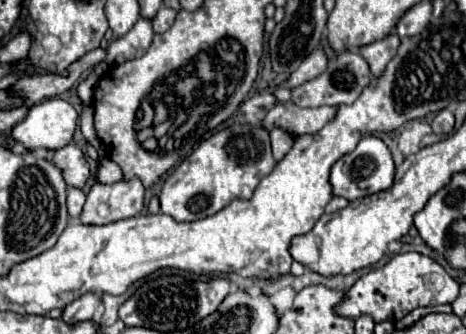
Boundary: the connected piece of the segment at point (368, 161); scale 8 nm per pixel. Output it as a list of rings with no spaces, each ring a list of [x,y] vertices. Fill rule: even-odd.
[[[374,134],[362,136],[358,146],[350,154],[342,156],[332,166],[332,172],[330,172],[332,194],[342,196],[342,198],[346,198],[350,202],[358,200],[358,198],[364,198],[364,196],[370,196],[370,194],[376,194],[376,192],[382,192],[382,190],[388,190],[392,186],[392,182],[394,182],[394,162],[392,162],[390,150]]]

